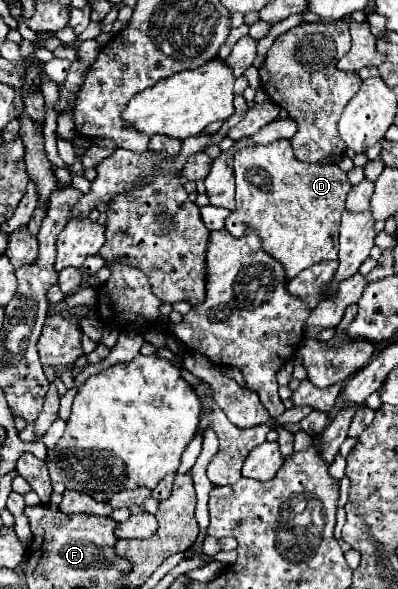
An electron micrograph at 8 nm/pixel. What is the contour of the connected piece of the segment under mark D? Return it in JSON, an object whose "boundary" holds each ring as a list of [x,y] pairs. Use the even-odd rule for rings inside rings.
{"boundary":[[[285,139],[273,141],[269,145],[247,147],[235,155],[235,177],[237,177],[237,209],[227,217],[225,229],[233,237],[243,237],[247,229],[253,229],[263,243],[263,251],[275,257],[283,269],[285,279],[297,277],[305,267],[311,267],[319,261],[337,259],[339,251],[339,221],[345,209],[347,193],[351,191],[351,183],[347,181],[347,173],[337,165],[317,165],[317,163],[301,163],[291,153],[291,143]]]}

